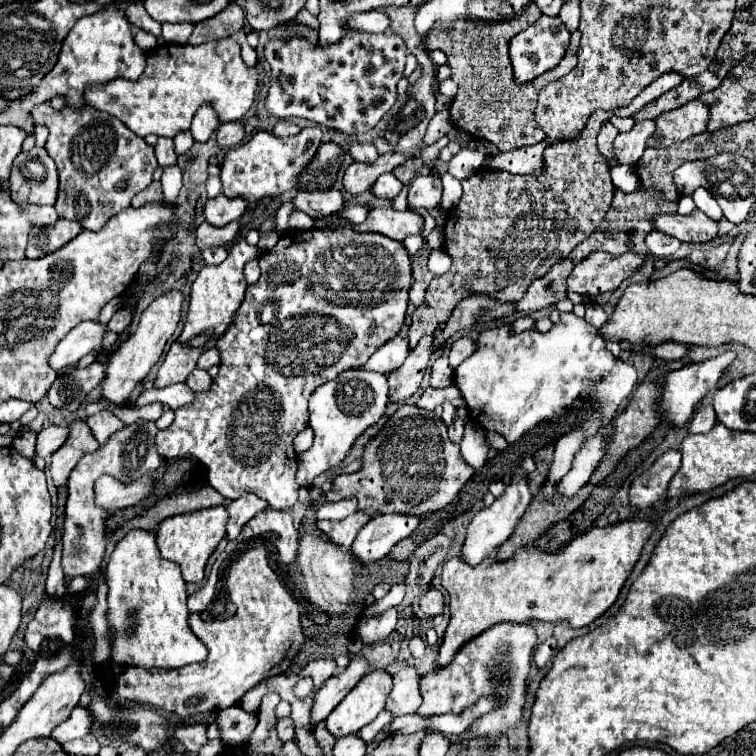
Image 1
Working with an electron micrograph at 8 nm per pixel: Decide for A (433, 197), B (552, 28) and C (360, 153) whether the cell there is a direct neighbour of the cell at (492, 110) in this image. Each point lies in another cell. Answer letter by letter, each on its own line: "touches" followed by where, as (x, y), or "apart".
A: apart
B: touches (544, 71)
C: apart

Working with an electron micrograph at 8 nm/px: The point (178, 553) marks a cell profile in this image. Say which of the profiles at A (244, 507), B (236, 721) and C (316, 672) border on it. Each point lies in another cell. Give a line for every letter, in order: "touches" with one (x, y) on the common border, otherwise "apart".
A: touches (227, 520)
B: apart
C: apart

